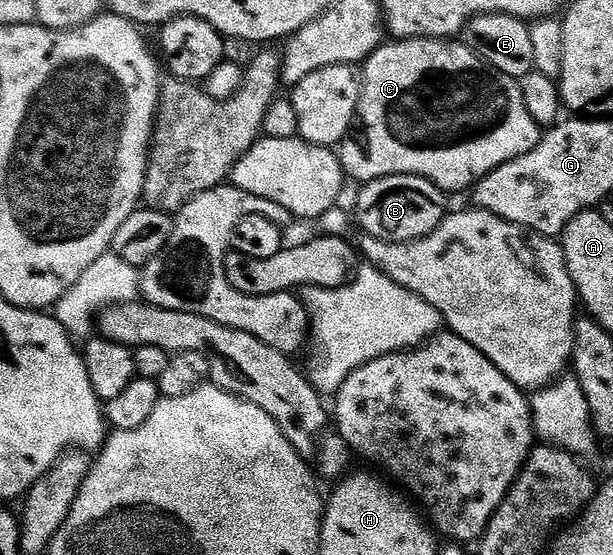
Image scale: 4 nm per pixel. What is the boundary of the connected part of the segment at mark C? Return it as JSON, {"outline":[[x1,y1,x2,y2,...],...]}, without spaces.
{"outline":[[406,38,381,45,371,57,365,59,361,74,361,99,357,117,353,119,349,135,341,141,339,157,346,175,352,181,354,178,357,184,374,182,375,179,383,178,386,174,418,174,420,178,436,184,440,190,452,192,452,190,466,189,465,191,468,191,477,185,477,181,490,174,495,168,531,152,531,148,535,148,541,142,542,133,542,127,537,126,535,120,531,120,531,112,527,112,527,104,523,104,520,81,491,68,491,64,487,64,482,58,475,56,475,52,471,52,471,48,467,48,464,41,447,38]]}

